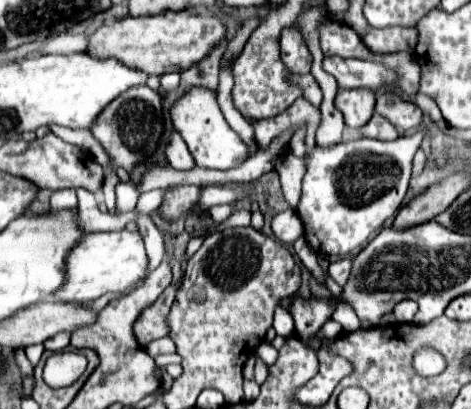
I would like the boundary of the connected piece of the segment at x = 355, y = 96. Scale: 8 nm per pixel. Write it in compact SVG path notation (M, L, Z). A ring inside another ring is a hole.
M340 90L336 96L336 108L344 114L344 122L350 128L364 126L374 114L376 96L372 90Z

